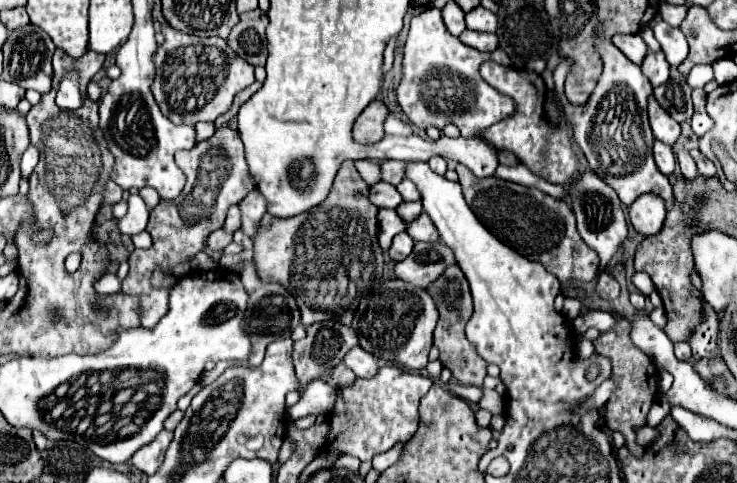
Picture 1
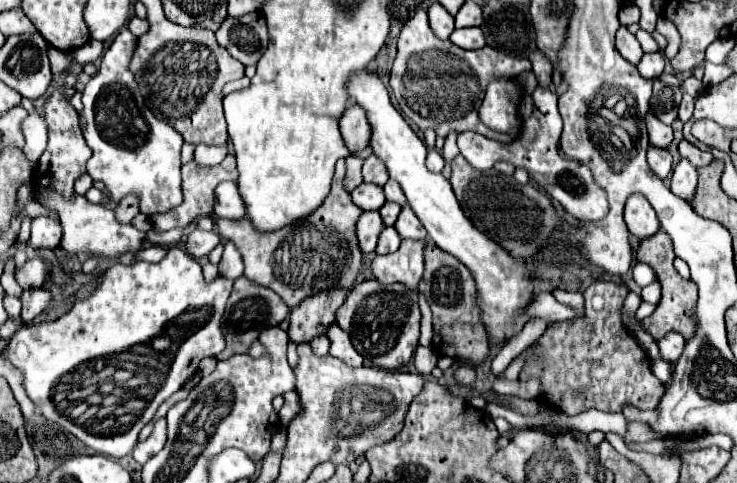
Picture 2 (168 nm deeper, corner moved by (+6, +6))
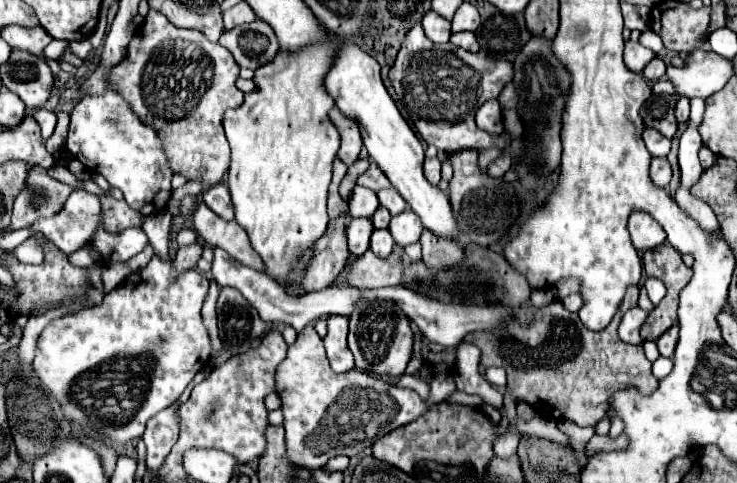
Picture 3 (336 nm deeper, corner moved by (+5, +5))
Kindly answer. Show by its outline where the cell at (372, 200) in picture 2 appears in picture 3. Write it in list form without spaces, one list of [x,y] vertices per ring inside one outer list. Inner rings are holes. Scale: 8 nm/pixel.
[[[355,187],[349,197],[349,215],[351,217],[371,217],[379,207],[377,193],[367,191],[365,187]]]

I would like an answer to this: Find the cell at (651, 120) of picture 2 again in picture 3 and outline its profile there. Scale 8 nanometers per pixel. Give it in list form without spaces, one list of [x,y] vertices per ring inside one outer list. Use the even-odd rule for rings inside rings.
[[[645,129],[643,131],[643,141],[645,141],[647,151],[651,153],[651,157],[667,157],[667,153],[671,149],[671,141],[667,137],[659,135],[659,131]]]

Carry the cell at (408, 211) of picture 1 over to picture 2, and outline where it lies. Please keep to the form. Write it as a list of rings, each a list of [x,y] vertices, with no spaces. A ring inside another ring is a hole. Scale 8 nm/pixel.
[[[386,202],[382,208],[380,208],[380,214],[382,214],[382,220],[386,226],[394,226],[398,214],[400,214],[400,206],[396,202]]]

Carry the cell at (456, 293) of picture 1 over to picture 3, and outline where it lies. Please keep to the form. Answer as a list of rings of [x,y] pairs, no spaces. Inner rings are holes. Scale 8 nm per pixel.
[[[423,229],[419,241],[423,245],[423,263],[427,263],[431,271],[451,267],[451,263],[459,263],[459,259],[463,259],[463,247],[457,239],[439,237],[433,231]]]

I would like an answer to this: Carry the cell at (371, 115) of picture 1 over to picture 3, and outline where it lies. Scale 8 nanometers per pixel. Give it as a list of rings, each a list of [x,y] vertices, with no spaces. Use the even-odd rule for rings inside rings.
[[[333,107],[329,111],[329,119],[331,119],[331,123],[335,123],[335,127],[337,127],[339,135],[341,135],[341,147],[337,151],[337,157],[345,165],[353,165],[357,161],[357,157],[359,157],[361,147],[363,147],[357,123],[351,121],[351,119],[347,119],[343,113],[339,113],[337,107]]]

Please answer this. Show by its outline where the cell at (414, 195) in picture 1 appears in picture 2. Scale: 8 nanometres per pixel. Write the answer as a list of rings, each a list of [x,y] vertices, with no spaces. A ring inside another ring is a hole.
[[[388,180],[388,182],[386,182],[386,186],[384,186],[384,194],[386,194],[388,200],[398,202],[400,206],[406,204],[406,196],[404,196],[404,192],[402,192],[402,188],[398,186],[396,180]]]

